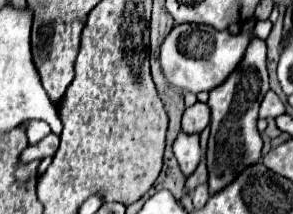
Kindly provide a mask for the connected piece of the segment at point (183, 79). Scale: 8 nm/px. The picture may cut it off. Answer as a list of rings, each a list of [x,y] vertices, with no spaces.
[[[175,24],[171,32],[165,36],[161,44],[161,70],[165,80],[171,86],[181,90],[199,94],[203,90],[213,90],[219,86],[231,70],[243,58],[243,50],[247,48],[249,36],[245,34],[229,34],[227,30],[215,30],[213,26],[197,26],[197,24]]]

